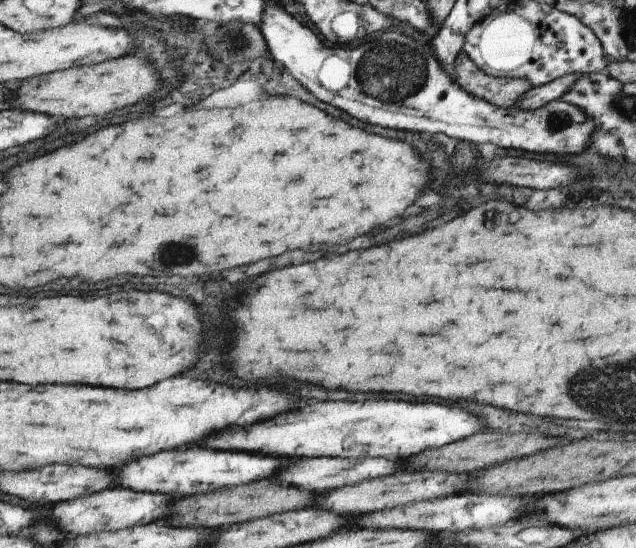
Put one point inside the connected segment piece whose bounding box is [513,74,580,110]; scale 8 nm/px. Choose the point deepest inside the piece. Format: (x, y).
(535, 97)

